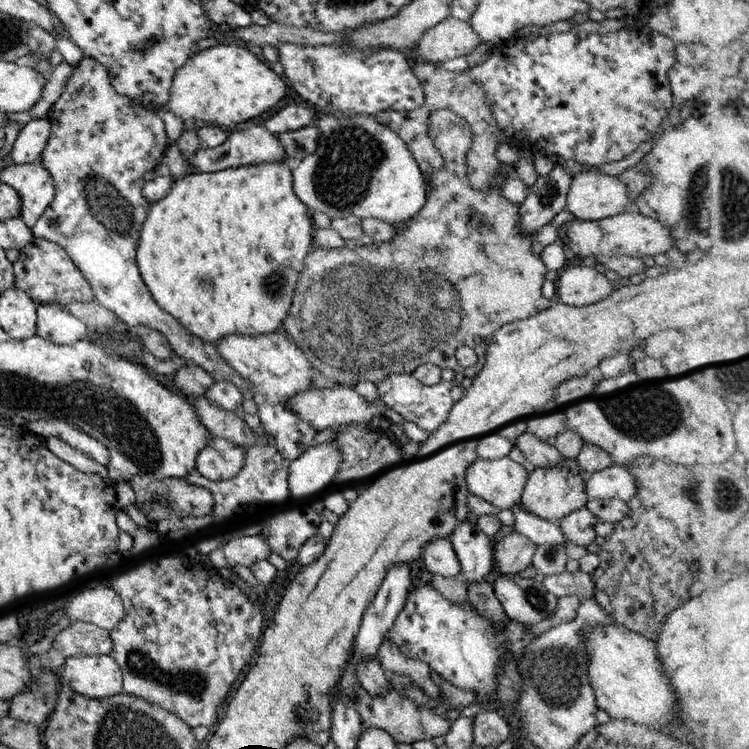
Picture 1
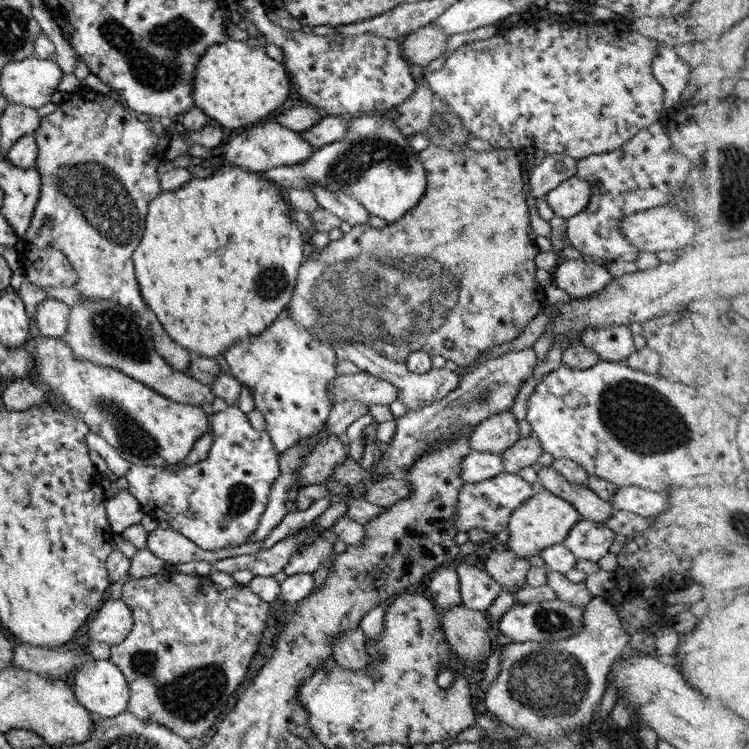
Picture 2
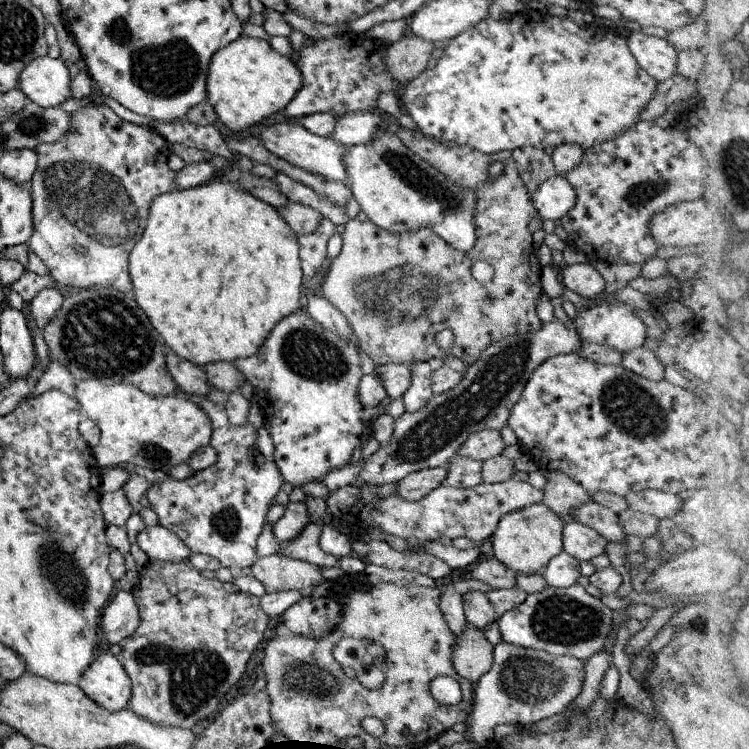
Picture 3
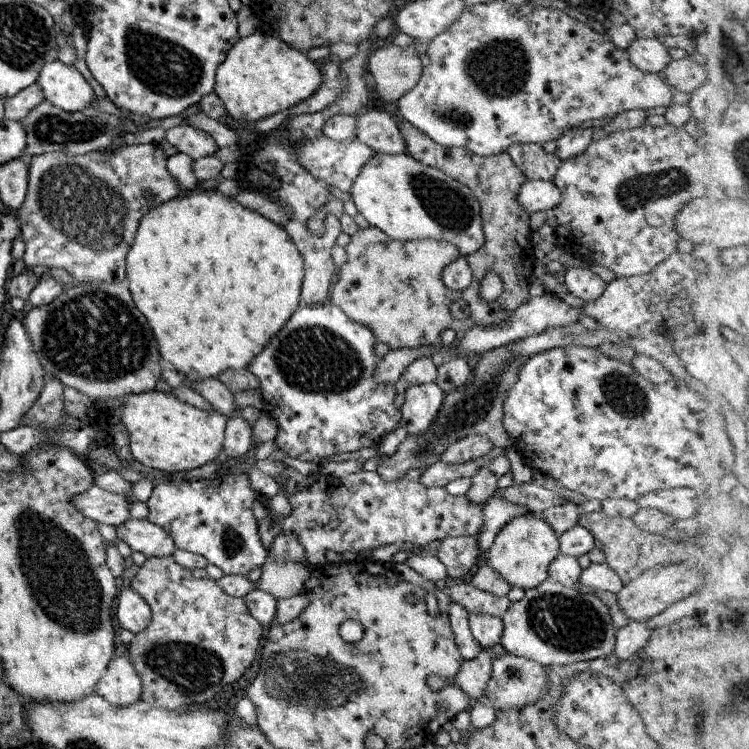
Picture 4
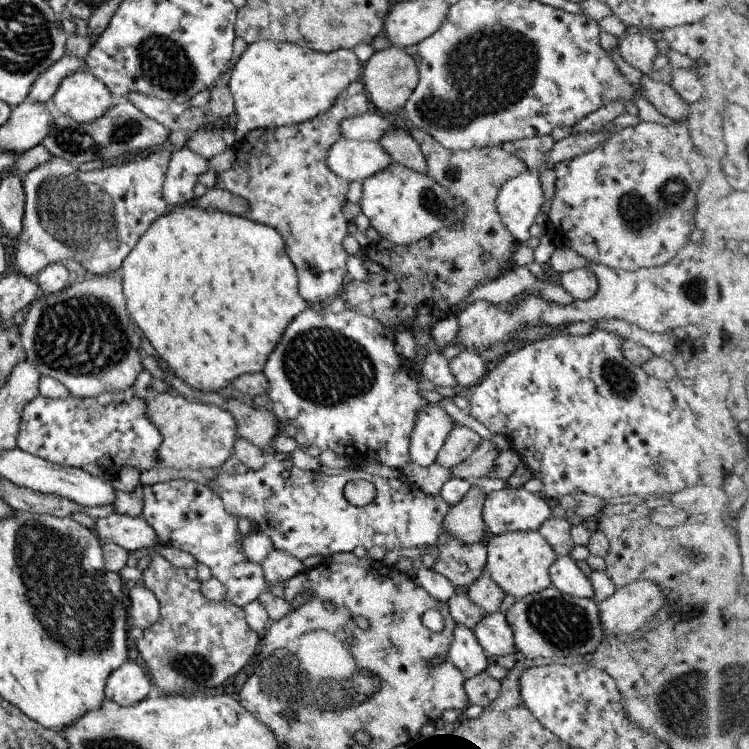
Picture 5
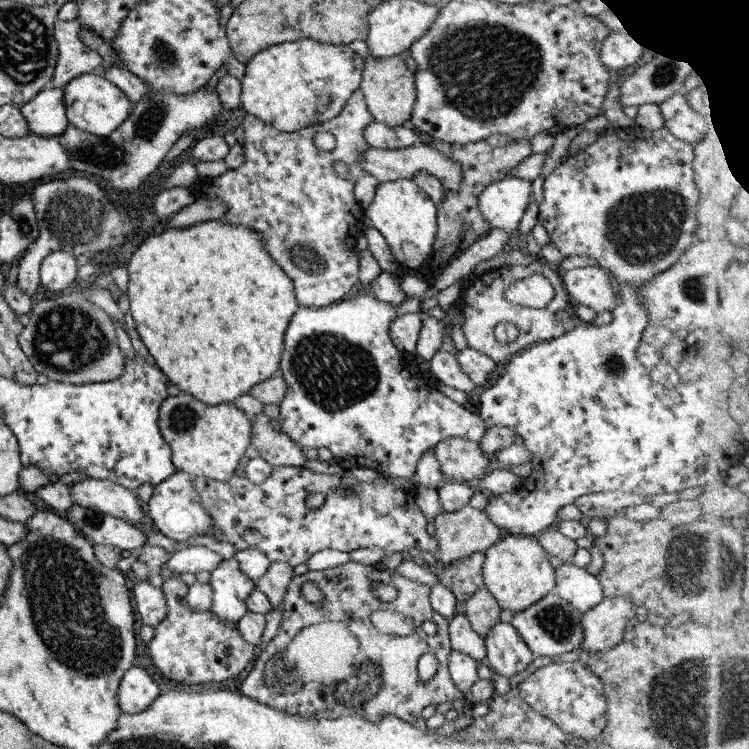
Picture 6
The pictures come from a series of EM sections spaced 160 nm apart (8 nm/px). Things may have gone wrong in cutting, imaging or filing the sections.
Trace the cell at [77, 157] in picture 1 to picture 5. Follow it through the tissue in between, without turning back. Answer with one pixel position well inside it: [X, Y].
[95, 217]

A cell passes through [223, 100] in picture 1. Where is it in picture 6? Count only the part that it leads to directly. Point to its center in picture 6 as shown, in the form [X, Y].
[294, 84]

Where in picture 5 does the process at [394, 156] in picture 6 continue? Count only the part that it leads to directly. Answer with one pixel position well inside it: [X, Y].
[352, 160]

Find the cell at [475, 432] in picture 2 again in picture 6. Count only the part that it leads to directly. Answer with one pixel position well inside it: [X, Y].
[461, 459]

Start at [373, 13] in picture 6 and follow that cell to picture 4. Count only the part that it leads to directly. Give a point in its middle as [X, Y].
[424, 19]

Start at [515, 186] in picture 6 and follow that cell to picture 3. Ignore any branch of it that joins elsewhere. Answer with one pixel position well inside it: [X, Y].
[555, 198]

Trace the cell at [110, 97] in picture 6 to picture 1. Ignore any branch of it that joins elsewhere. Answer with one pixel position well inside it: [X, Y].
[3, 85]

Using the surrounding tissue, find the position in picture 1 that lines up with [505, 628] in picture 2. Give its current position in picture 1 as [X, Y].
[502, 620]

